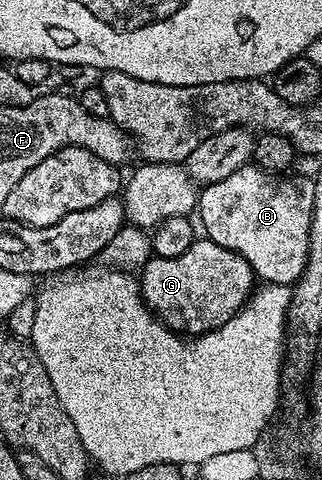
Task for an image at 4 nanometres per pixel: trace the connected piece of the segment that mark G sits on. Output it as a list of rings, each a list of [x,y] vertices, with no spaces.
[[[200,237],[181,256],[148,258],[141,268],[143,300],[152,315],[184,335],[207,334],[236,317],[257,286],[250,263],[237,252]]]

